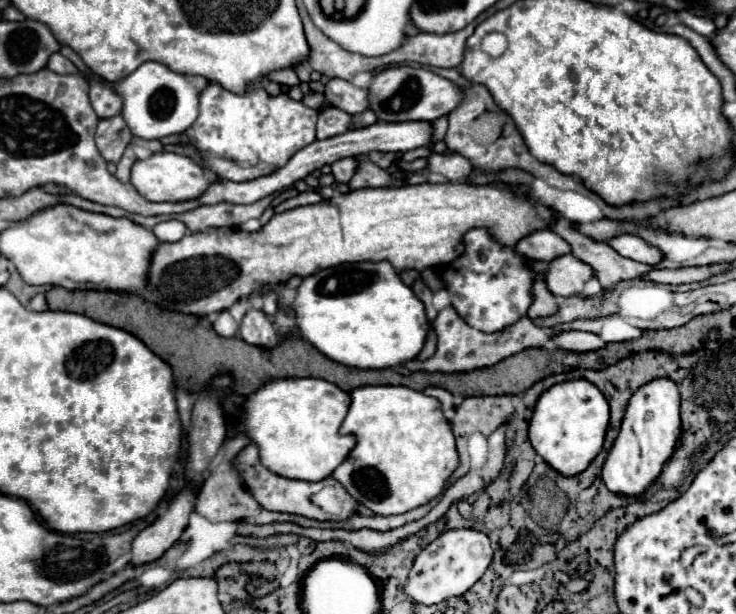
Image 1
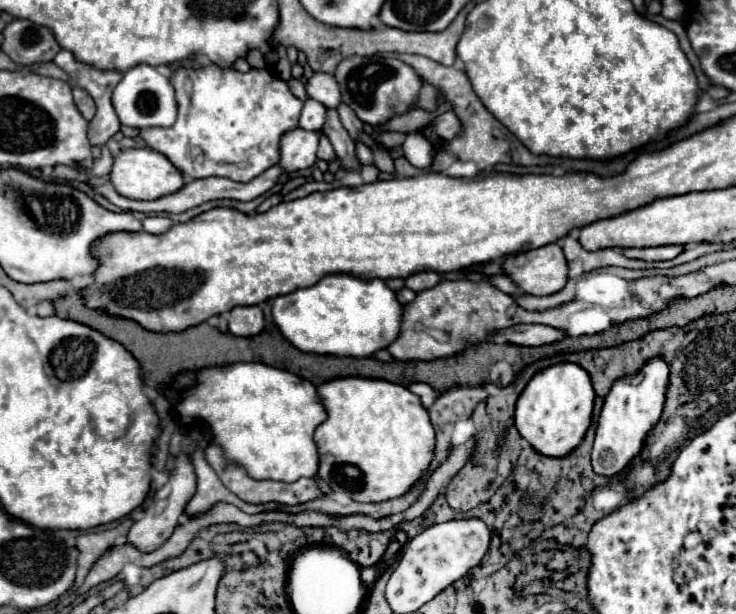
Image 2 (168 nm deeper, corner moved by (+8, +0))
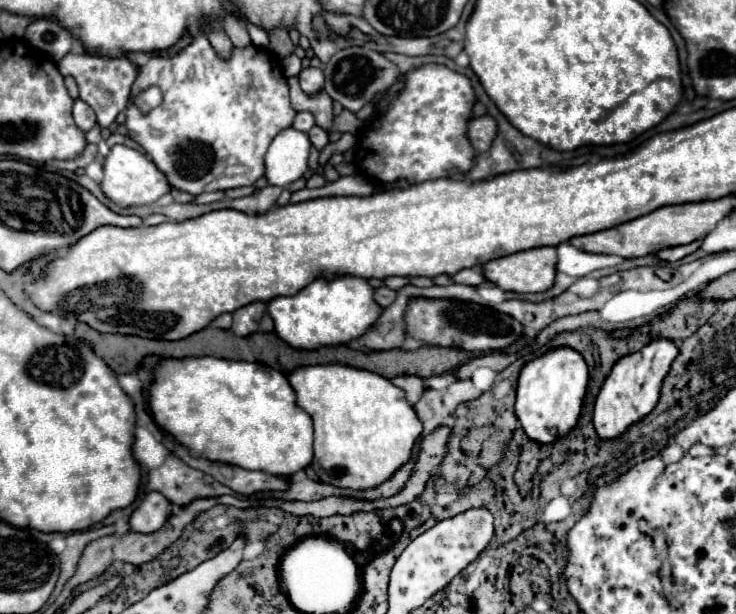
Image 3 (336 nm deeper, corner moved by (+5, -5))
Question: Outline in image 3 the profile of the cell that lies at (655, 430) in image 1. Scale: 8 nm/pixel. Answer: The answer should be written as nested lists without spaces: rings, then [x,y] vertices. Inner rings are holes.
[[[656,339],[646,347],[642,347],[638,353],[626,355],[614,363],[610,375],[606,377],[596,397],[596,409],[594,409],[594,427],[602,441],[620,437],[622,433],[628,431],[628,427],[642,421],[658,405],[660,387],[676,355],[678,355],[678,347],[674,341]]]

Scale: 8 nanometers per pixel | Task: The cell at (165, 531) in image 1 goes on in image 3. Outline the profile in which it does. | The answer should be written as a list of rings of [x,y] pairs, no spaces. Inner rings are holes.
[[[148,493],[130,517],[130,529],[144,535],[158,531],[170,515],[170,503],[160,493]]]

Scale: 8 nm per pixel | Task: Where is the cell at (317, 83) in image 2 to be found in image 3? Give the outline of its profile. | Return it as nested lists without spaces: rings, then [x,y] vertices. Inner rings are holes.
[[[308,67],[308,69],[304,69],[300,75],[298,75],[298,79],[300,79],[302,91],[304,91],[306,95],[316,95],[316,93],[320,93],[320,91],[324,89],[324,73],[322,73],[322,69],[312,69],[312,67]]]

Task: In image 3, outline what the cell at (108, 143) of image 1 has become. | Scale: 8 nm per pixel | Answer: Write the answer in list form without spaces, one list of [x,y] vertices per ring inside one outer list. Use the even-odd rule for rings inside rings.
[[[68,53],[64,55],[64,59],[58,61],[58,71],[64,77],[72,75],[76,79],[80,89],[80,99],[94,109],[98,125],[102,129],[108,129],[116,121],[118,113],[126,111],[132,83],[136,81],[136,67],[126,57],[108,59],[108,57],[96,57],[96,55],[84,55],[84,53]]]

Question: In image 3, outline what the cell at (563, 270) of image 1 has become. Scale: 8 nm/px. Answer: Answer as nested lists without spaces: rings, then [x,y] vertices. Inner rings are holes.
[[[538,247],[488,261],[482,267],[484,277],[504,291],[542,293],[556,281],[556,263],[554,247]]]

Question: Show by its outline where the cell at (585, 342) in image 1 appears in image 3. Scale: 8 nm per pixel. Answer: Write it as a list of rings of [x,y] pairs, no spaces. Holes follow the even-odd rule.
[[[414,299],[408,303],[406,313],[408,323],[408,337],[420,339],[432,345],[440,347],[460,347],[470,353],[482,353],[482,351],[500,351],[514,343],[514,337],[522,337],[524,329],[522,325],[502,315],[490,307],[482,307],[478,303],[466,303],[466,301],[448,301],[448,299]]]

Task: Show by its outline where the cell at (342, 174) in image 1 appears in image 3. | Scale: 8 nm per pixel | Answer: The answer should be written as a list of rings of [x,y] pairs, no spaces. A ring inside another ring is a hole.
[[[318,125],[316,127],[312,127],[310,129],[310,133],[308,133],[308,137],[310,137],[310,141],[312,141],[312,145],[318,149],[318,151],[322,151],[328,143],[330,143],[330,139],[328,139],[328,133],[324,131],[324,129],[320,129]]]

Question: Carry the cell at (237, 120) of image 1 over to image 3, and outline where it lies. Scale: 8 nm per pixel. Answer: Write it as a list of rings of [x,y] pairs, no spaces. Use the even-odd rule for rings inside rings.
[[[196,35],[192,43],[176,57],[150,57],[132,85],[132,95],[150,85],[158,85],[162,89],[164,101],[146,117],[140,115],[140,111],[132,103],[128,103],[128,135],[138,145],[142,145],[156,167],[166,173],[170,187],[176,187],[190,195],[254,185],[260,177],[264,177],[264,155],[268,151],[268,145],[282,129],[292,127],[292,119],[296,117],[296,109],[290,103],[288,83],[282,75],[282,69],[270,61],[266,51],[254,45],[246,49],[234,47],[232,57],[224,61],[216,55],[206,35]]]

